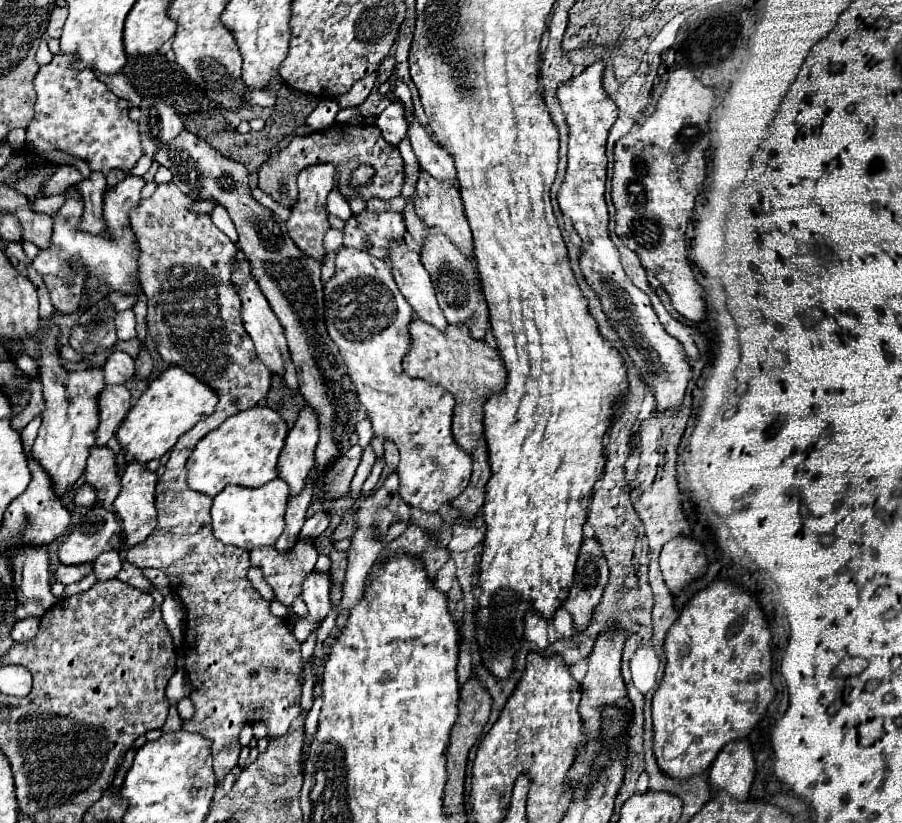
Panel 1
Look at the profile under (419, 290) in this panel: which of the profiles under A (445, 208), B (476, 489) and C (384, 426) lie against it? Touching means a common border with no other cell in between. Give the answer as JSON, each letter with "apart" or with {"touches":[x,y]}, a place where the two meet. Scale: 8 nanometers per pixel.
{"A":"apart","B":{"touches":[432,325]},"C":{"touches":[399,289]}}

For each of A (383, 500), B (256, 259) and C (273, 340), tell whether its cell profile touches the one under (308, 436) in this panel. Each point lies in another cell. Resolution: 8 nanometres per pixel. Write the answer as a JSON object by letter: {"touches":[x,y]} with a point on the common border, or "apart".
{"A":"apart","B":{"touches":[318,432]},"C":"apart"}

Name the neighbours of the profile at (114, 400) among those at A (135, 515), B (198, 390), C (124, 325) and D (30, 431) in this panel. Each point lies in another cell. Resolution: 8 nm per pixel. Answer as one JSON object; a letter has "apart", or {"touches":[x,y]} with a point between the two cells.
{"A":"apart","B":{"touches":[122,419]},"C":"apart","D":"apart"}

